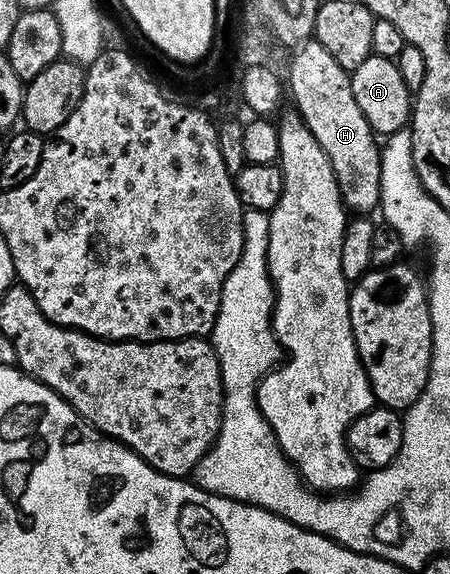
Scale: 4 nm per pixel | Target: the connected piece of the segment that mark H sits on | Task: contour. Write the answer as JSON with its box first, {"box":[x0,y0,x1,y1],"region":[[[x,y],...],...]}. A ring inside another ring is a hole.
{"box":[284,40,382,216],"region":[[[307,40],[293,51],[290,67],[284,70],[284,82],[288,94],[294,97],[293,109],[304,120],[304,124],[316,136],[316,144],[324,148],[328,164],[336,176],[340,188],[342,204],[347,211],[366,216],[369,210],[378,210],[382,201],[382,165],[380,164],[379,139],[374,129],[364,120],[364,112],[356,105],[356,96],[352,96],[350,75],[320,43]]]}

